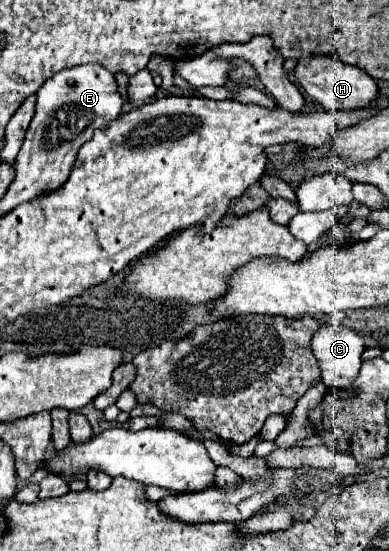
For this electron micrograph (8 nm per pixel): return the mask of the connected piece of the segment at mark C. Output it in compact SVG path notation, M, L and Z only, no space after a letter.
M321 325L321 329L311 339L311 351L313 357L319 363L321 369L321 381L327 389L349 389L355 381L355 375L361 367L361 353L365 351L363 337L349 327L343 325Z

